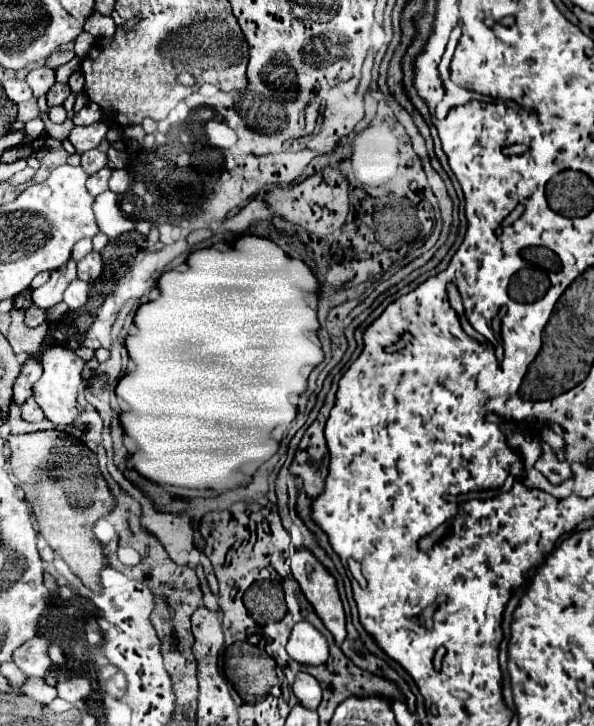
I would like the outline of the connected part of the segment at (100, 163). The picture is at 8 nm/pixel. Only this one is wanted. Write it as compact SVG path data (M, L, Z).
M88 150L88 152L82 154L82 168L84 168L88 174L98 172L98 170L104 168L106 164L108 164L106 154L100 152L100 150Z

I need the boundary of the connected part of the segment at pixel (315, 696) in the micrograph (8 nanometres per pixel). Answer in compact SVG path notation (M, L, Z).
M300 672L296 676L296 682L292 686L294 696L298 698L298 702L308 708L308 710L316 710L320 700L322 700L322 688L318 684L318 680L306 672Z

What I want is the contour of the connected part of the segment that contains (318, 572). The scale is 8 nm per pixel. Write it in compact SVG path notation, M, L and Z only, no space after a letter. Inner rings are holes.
M298 550L292 556L292 576L300 584L302 594L312 604L324 626L332 632L334 642L340 646L346 638L346 628L334 578L308 550Z

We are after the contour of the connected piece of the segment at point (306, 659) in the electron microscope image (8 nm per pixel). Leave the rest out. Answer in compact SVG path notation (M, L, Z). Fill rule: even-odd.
M298 622L290 632L286 652L298 664L320 666L328 660L328 642L310 622Z

